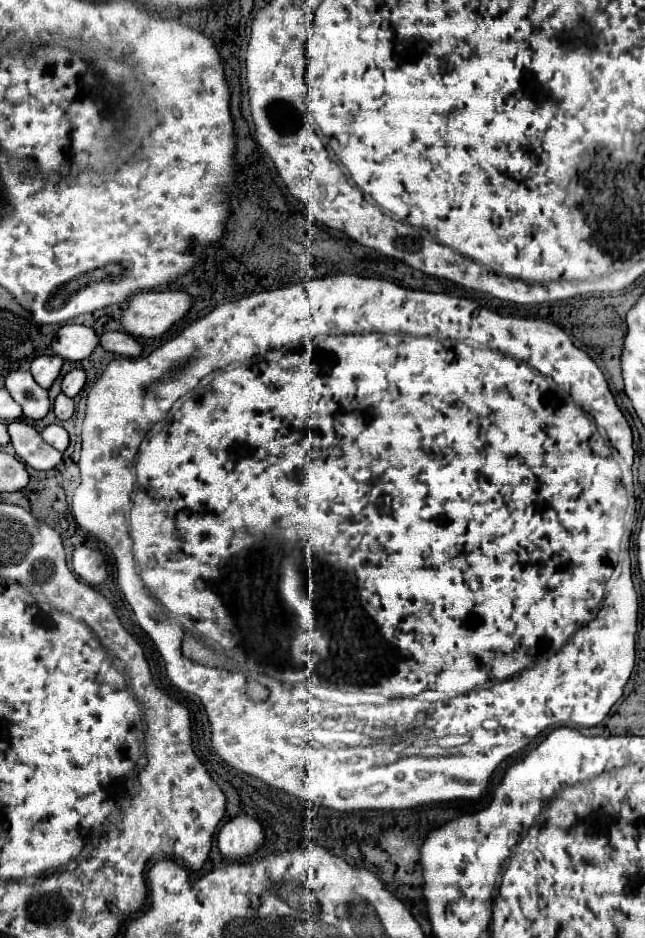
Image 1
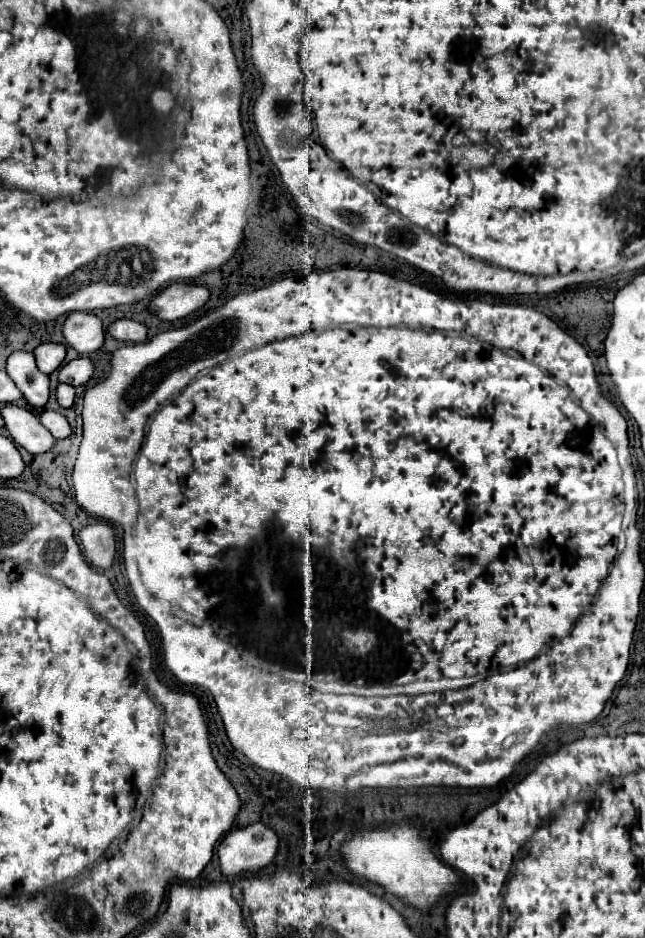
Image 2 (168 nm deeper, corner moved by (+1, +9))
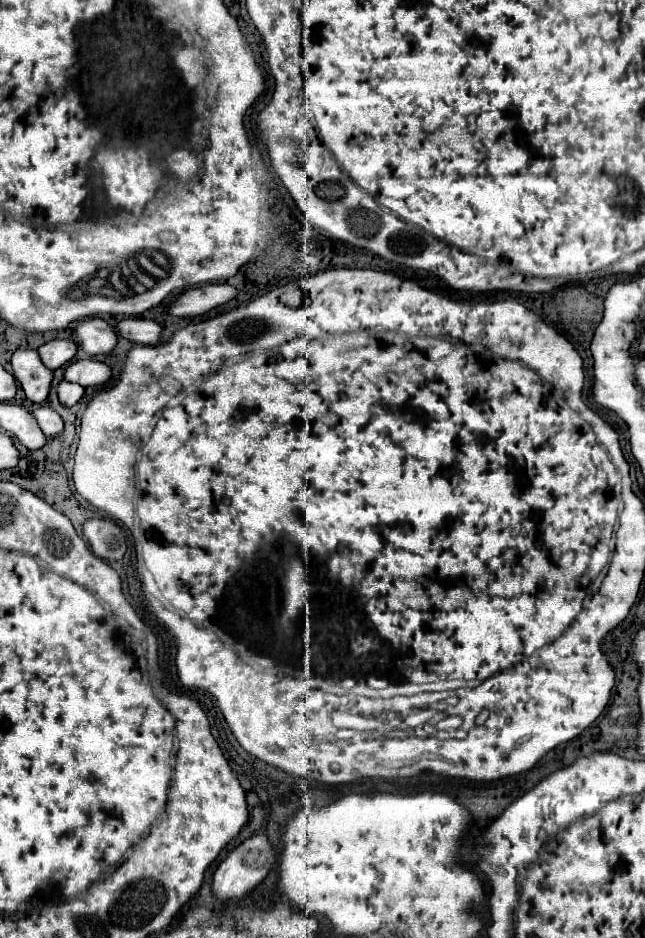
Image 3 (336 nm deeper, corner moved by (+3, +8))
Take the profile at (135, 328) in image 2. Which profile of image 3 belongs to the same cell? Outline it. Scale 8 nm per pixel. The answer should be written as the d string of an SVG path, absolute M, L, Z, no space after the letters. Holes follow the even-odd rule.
M126 318L116 326L118 334L136 344L156 344L160 338L160 326L146 318Z

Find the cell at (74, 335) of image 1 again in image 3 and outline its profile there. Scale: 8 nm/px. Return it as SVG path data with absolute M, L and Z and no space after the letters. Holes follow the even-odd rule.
M86 318L76 324L76 336L86 354L108 354L116 346L114 328L100 318Z

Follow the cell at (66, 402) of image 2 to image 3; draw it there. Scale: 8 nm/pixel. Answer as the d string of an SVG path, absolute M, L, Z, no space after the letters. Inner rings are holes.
M66 380L58 384L58 398L64 406L74 406L82 398L82 394L84 394L84 388L80 384L72 384Z

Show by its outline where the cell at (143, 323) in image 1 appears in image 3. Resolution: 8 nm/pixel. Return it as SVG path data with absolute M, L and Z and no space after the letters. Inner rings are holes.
M204 284L204 286L182 292L168 308L168 314L180 316L180 318L202 316L210 308L226 304L234 296L236 296L236 288L232 288L228 284Z

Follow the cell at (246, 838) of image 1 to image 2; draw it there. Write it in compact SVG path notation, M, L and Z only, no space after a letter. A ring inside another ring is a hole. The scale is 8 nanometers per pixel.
M264 823L232 829L218 847L220 871L228 879L258 873L268 867L278 853L278 837Z

